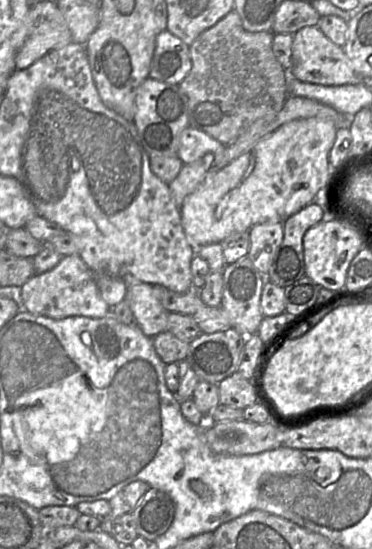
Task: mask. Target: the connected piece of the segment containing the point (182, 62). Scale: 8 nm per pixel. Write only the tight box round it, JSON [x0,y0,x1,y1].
[149,30,191,84]

